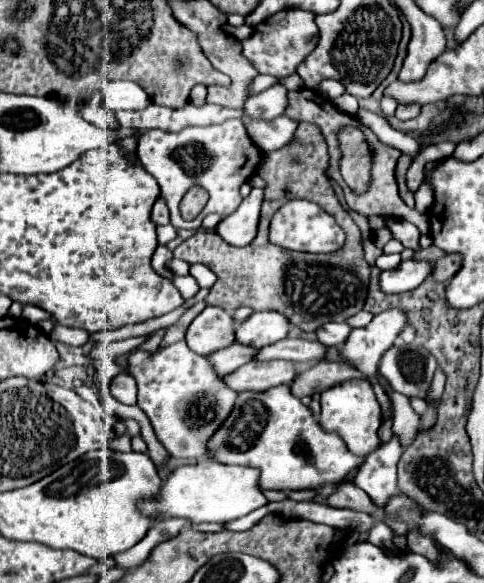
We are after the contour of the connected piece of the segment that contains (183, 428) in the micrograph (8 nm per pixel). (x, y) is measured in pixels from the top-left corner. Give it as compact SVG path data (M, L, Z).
M176 342L154 354L134 352L128 358L128 374L138 384L138 406L146 412L160 444L174 458L204 458L206 436L226 420L238 396L222 384L222 378L214 374L204 356L192 352L186 342Z

